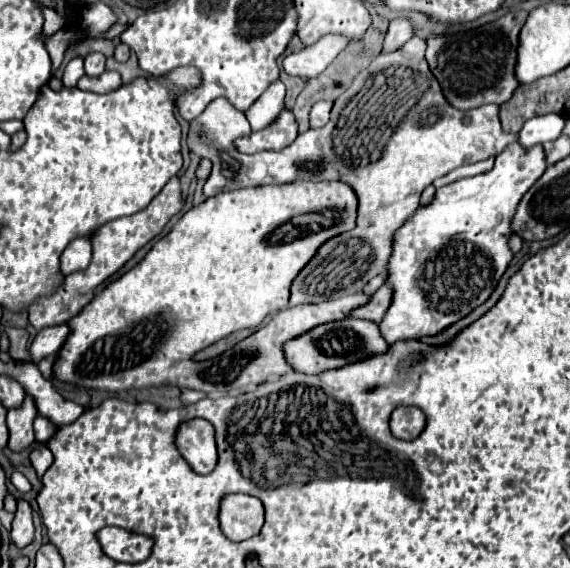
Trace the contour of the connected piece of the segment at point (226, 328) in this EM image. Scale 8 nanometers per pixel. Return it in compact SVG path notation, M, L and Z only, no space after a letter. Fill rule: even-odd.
M289 182L289 184L273 184L273 186L255 186L255 188L241 188L241 190L233 190L233 192L223 192L223 194L217 194L217 196L213 196L213 198L207 198L203 204L199 204L199 206L193 206L175 226L173 226L173 230L169 232L169 236L165 236L165 238L161 238L153 248L151 248L151 252L133 268L133 270L129 270L127 274L123 274L119 280L115 280L115 282L111 282L99 296L95 296L95 300L93 302L89 302L89 306L85 306L85 310L81 310L81 314L79 316L75 316L71 322L69 322L69 336L67 336L67 342L63 344L63 348L59 350L59 354L57 354L57 360L55 360L55 366L53 366L53 370L55 370L55 378L57 380L63 380L63 382L73 382L73 384L79 384L79 386L85 386L85 388L97 388L97 390L109 390L109 392L119 392L119 390L131 390L131 388L149 388L149 386L161 386L163 382L175 382L175 386L179 386L179 388L195 388L195 390L203 390L203 392L207 392L207 394L211 394L211 392L217 392L217 390L221 390L221 392L229 392L229 390L247 390L247 388L253 388L253 386L259 386L259 384L263 384L263 382L267 382L271 376L283 376L283 374L287 374L289 370L291 370L291 366L285 362L285 354L283 354L283 350L281 350L281 346L285 346L285 342L289 342L289 338L297 338L297 334L305 334L305 332L309 332L309 330L313 330L313 326L321 326L321 324L325 324L325 322L333 322L333 320L343 320L343 318L347 318L351 312L353 312L353 308L359 308L359 306L365 306L365 302L369 302L369 294L353 294L353 296L345 296L345 298L339 298L339 300L327 300L327 302L319 302L319 304L299 304L299 306L293 306L293 308L285 308L287 306L287 302L289 302L289 286L293 284L293 278L299 274L299 270L303 270L303 266L309 262L309 258L313 258L313 252L317 252L317 246L321 246L321 242L325 242L327 238L335 238L335 234L341 234L341 232L347 232L347 230L353 230L353 226L355 226L355 220L357 220L357 194L353 192L353 188L349 186L349 184L343 184L343 182ZM271 312L277 312L273 318L271 318L271 322L267 324L267 326L263 326L263 328L259 328L257 332L253 332L249 338L245 338L245 340L241 340L239 344L235 344L233 348L229 348L225 354L221 354L221 356L217 356L217 358L211 358L211 360L205 360L205 362L193 362L191 358L193 358L193 354L195 352L199 352L199 350L203 350L205 346L211 346L211 344L215 344L217 340L221 340L221 338L225 338L225 336L229 336L231 332L235 332L235 330L241 330L241 328L255 328L255 326L259 326L261 322L263 322L263 318L267 316L267 314L271 314Z

